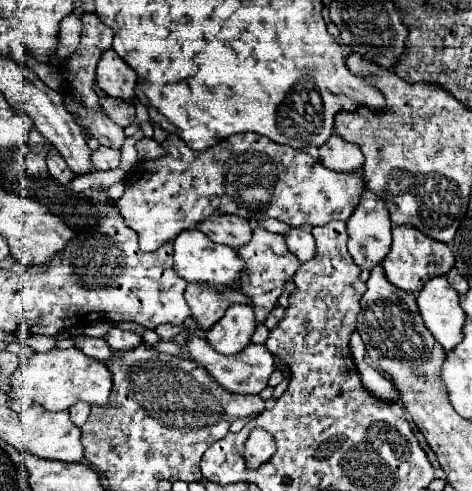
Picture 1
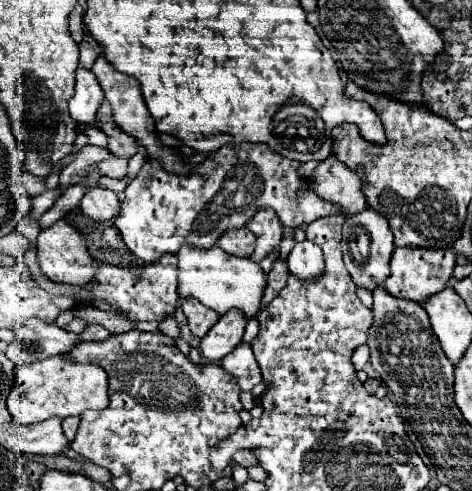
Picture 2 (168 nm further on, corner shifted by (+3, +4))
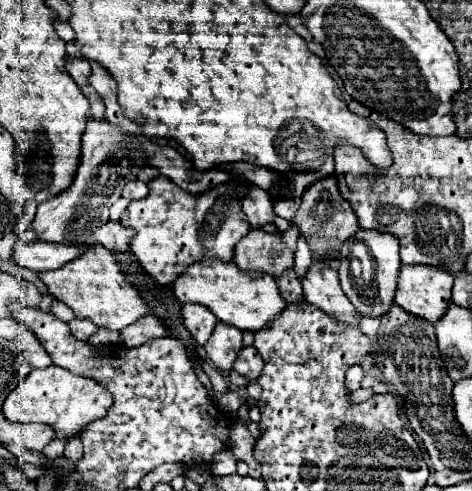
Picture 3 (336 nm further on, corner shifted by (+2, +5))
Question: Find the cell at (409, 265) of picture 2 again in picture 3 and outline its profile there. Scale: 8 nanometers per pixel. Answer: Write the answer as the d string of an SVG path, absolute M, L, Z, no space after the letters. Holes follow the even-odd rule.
M403 264L399 274L399 284L397 284L397 294L395 294L395 304L429 322L437 322L445 314L451 302L451 288L453 288L453 274L445 274L445 270L435 270L435 266L429 268L429 266Z

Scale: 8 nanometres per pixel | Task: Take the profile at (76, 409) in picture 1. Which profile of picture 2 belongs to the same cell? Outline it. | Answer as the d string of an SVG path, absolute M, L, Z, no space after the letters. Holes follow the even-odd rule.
M68 417L62 421L62 429L64 429L64 435L66 439L72 443L74 435L76 435L76 429L78 429L78 423L80 423L80 417Z

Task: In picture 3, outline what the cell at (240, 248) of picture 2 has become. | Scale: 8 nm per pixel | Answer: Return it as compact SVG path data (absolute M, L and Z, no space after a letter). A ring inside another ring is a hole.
M249 230L249 234L237 242L233 260L245 272L267 272L277 278L293 266L293 252L285 248L279 234Z

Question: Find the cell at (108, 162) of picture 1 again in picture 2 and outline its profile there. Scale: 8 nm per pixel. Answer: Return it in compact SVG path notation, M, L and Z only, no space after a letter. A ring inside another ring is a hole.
M112 157L106 163L100 165L102 173L110 179L124 179L128 175L128 159L120 159L120 157Z

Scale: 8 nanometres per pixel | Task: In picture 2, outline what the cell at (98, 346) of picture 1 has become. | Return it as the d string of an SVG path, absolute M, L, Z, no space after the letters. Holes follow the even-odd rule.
M28 319L14 329L16 339L8 343L6 355L16 365L36 363L52 355L66 353L80 341L80 335L60 329L56 323L46 323L40 319Z

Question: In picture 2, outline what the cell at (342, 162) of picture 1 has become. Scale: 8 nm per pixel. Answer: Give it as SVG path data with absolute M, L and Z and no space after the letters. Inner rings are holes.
M334 155L322 161L310 179L312 191L342 209L342 215L358 215L366 209L366 199L362 193L362 181L356 173L348 171Z

